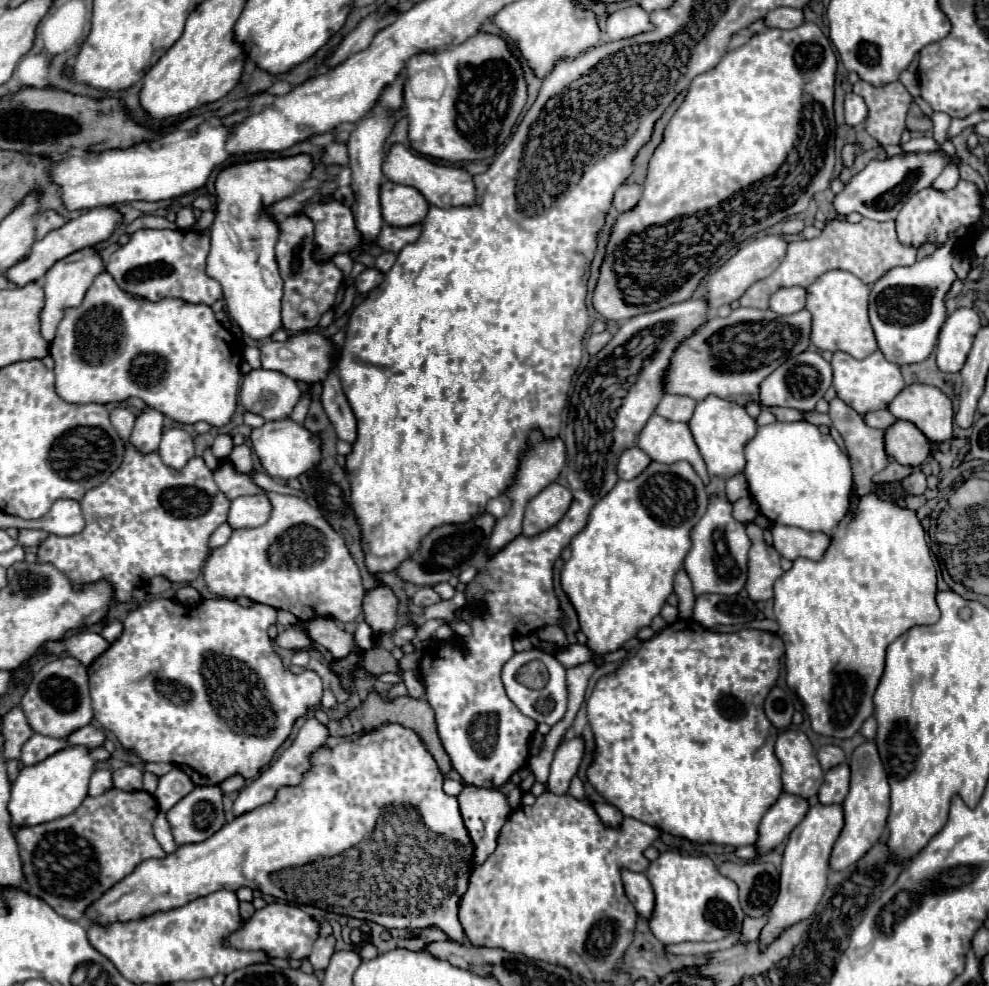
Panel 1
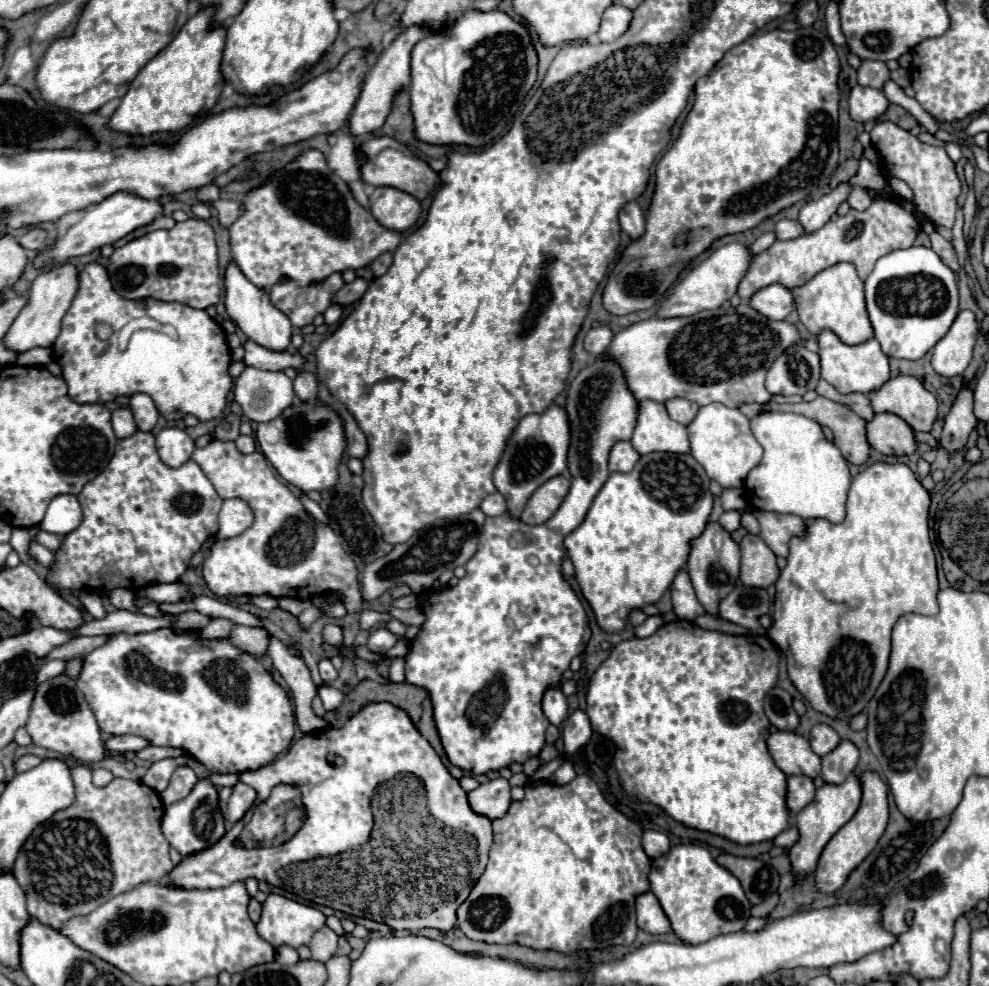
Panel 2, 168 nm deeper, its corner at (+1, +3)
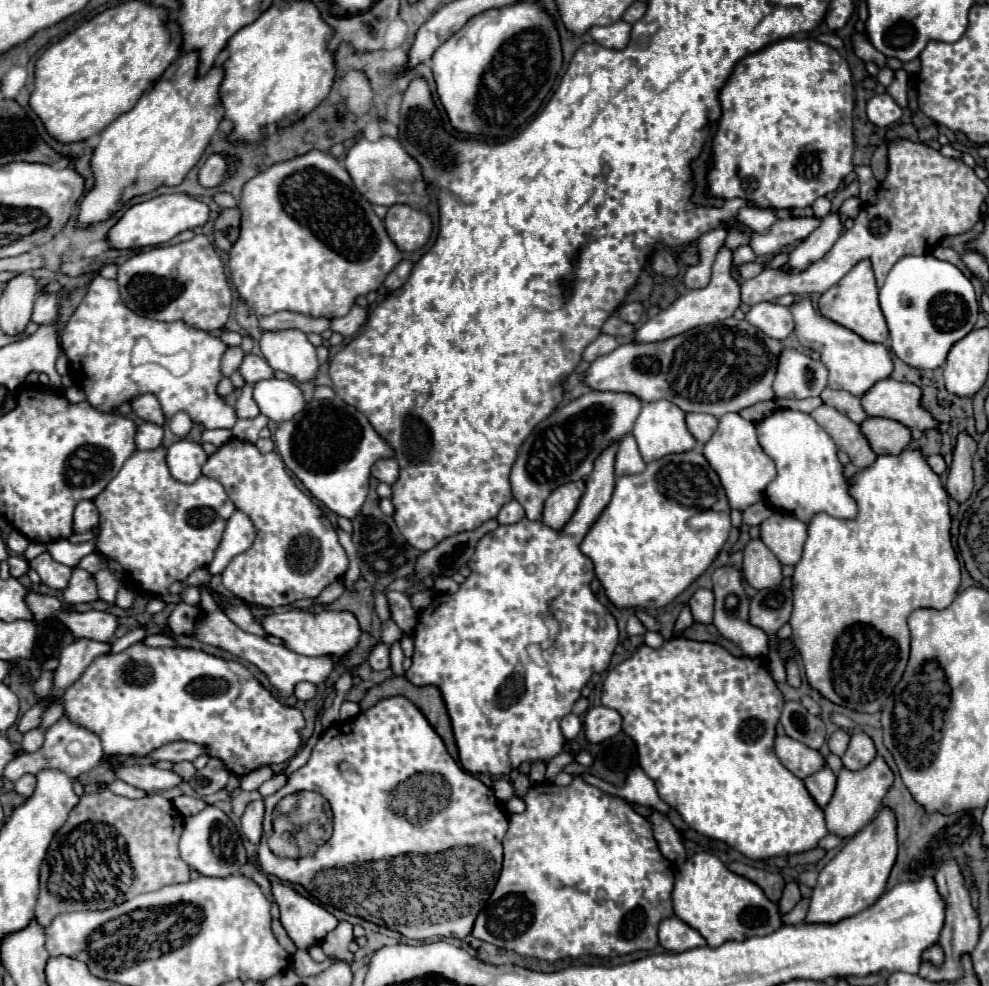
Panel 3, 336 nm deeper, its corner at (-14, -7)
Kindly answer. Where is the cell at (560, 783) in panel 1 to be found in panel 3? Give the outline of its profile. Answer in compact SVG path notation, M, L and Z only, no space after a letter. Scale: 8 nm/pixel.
M603 705L591 707L583 717L583 727L589 743L603 743L621 731L621 717L617 711Z

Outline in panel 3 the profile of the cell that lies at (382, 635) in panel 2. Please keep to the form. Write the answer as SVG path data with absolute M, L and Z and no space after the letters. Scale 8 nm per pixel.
M377 643L375 649L371 651L369 655L369 665L375 669L375 671L383 671L391 665L389 661L389 651L391 651L391 645L385 645L385 643Z

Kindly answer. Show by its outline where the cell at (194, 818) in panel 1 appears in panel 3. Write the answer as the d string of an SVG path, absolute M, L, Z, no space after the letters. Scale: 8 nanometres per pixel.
M207 805L197 815L185 817L179 851L181 851L181 859L185 863L189 863L195 871L199 871L199 875L207 875L207 877L235 875L247 863L245 847L241 843L241 837L237 833L235 825L221 809L217 809L213 805Z

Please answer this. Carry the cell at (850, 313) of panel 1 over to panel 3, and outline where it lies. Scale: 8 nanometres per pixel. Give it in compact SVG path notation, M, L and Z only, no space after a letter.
M869 261L857 263L837 285L827 289L821 295L817 309L825 319L831 319L833 323L839 323L839 325L855 331L861 339L867 339L869 343L883 343L889 335L885 317L883 317L879 301L877 301L877 285L875 285L875 277L873 277L873 269L871 269Z

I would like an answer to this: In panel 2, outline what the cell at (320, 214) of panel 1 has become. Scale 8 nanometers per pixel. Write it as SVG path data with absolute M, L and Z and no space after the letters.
M306 149L284 169L272 173L260 187L250 189L242 199L240 217L228 231L232 261L260 289L270 289L282 281L292 281L300 287L322 283L332 273L344 273L346 269L356 271L370 265L378 255L394 251L402 239L396 231L384 229L372 213L354 199L348 183L330 171L318 149Z

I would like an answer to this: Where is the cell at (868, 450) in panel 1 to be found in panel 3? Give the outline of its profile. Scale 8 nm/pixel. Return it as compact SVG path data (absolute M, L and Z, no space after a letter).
M821 405L815 409L815 421L831 435L837 447L843 449L849 455L851 463L855 463L859 469L871 467L871 463L875 463L877 455L871 451L867 437L845 413L839 413L835 407Z

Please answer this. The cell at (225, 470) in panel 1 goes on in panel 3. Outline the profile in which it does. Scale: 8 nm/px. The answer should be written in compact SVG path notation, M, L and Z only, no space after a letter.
M231 439L227 443L229 445L221 445L207 459L207 463L203 465L203 475L217 479L225 487L235 507L247 513L255 529L259 531L255 543L245 553L237 555L221 573L223 587L231 591L235 597L263 607L287 607L289 603L299 599L315 599L325 587L339 581L347 571L347 555L337 541L335 527L323 515L323 511L301 489L297 489L297 485L285 471L285 463L275 451L263 455L257 451L255 445L239 439Z

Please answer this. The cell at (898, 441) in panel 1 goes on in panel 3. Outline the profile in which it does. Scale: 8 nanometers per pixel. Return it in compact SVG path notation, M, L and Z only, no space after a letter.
M869 417L861 423L861 431L877 455L899 455L913 439L907 427L883 417Z

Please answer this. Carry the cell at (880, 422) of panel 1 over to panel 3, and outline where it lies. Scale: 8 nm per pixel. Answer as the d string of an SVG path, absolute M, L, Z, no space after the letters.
M827 387L821 393L821 399L825 405L835 407L837 411L845 413L855 423L863 423L863 419L869 419L869 415L863 411L863 405L859 403L859 397L847 393L847 391L835 391L835 389Z

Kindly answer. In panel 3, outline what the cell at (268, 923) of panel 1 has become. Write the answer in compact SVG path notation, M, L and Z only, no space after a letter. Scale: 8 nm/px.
M273 885L273 897L281 911L281 925L297 949L319 945L339 923L327 909L301 897L291 887Z

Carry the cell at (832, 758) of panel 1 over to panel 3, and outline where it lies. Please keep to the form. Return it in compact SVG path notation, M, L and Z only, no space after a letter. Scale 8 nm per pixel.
M837 729L837 731L829 737L827 745L829 745L829 751L831 751L833 755L841 757L843 751L847 751L847 743L849 743L849 741L851 741L851 735L849 735L845 729Z

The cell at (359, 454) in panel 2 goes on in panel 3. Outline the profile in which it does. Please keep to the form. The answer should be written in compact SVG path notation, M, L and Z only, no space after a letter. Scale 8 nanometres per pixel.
M387 457L387 459L379 459L373 467L371 467L371 475L379 481L385 481L385 483L395 483L397 477L399 477L399 467L397 467L397 461L393 457Z

